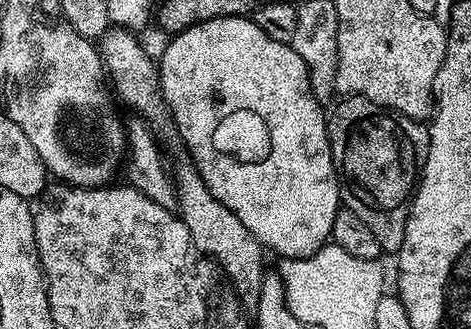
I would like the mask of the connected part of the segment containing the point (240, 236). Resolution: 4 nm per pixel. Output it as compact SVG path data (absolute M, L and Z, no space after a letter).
M183 160L174 165L178 216L186 223L190 231L197 254L204 256L205 253L220 264L221 271L228 276L228 281L232 284L231 292L241 306L255 307L266 276L265 250L258 238L250 235L246 227L242 227L242 219L238 219L238 215L234 215L222 203L218 203L214 195L210 195L206 183L200 178L200 173L191 160Z

